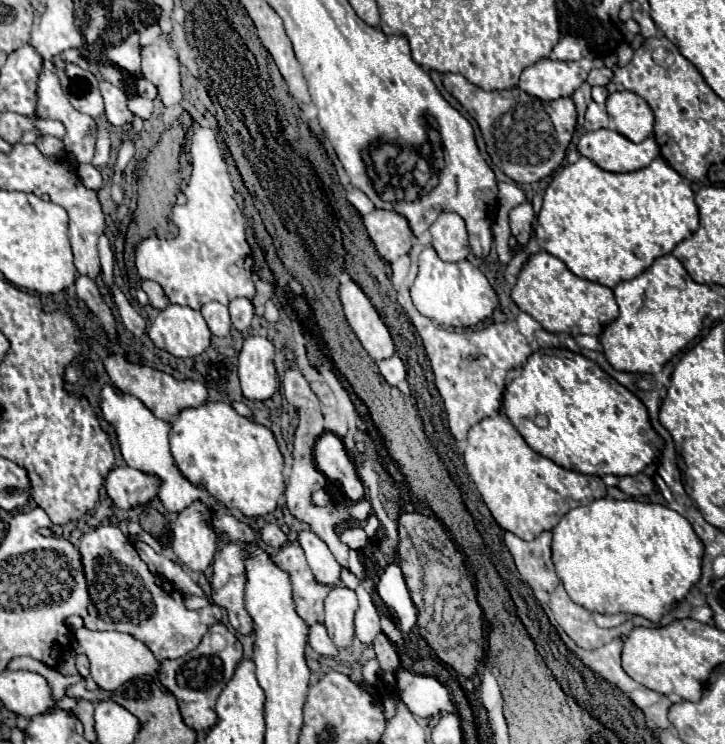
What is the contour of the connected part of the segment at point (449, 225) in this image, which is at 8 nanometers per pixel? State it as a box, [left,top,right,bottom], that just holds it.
[430,212,470,262]

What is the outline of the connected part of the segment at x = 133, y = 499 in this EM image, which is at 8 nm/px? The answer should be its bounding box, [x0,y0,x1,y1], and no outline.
[106,466,160,510]

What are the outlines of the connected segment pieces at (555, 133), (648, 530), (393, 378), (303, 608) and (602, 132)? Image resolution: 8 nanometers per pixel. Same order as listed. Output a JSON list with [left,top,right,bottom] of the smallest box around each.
[[444,74,576,184],[552,498,704,622],[378,354,408,394],[272,542,334,628],[578,128,660,172]]

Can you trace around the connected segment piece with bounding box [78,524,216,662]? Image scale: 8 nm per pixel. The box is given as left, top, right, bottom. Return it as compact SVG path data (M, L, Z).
M98 526L80 538L78 550L82 554L84 572L88 578L90 608L84 626L90 630L126 632L144 642L158 662L166 658L180 658L200 644L200 638L216 624L212 606L200 610L186 610L184 598L174 586L148 570L140 560L128 536L118 526Z

